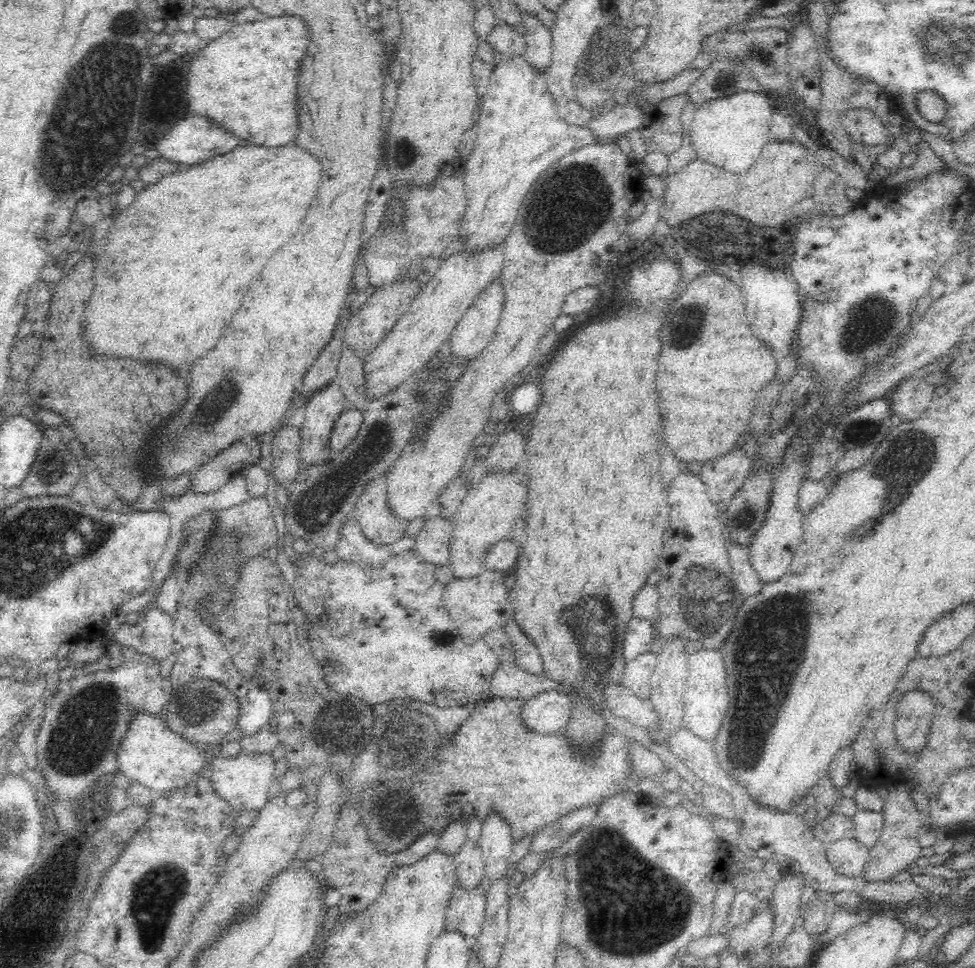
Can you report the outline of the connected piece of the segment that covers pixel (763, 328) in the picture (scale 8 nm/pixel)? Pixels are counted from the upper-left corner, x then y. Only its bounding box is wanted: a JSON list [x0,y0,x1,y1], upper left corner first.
[740,264,802,356]

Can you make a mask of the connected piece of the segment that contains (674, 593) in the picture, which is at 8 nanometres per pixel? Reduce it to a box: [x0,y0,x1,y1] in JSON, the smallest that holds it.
[655,471,745,649]

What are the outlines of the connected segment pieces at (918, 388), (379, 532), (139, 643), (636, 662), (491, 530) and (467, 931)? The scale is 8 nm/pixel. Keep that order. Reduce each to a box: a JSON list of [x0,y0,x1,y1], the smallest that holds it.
[[886,376,934,422],[352,472,409,546],[112,604,177,664],[621,651,657,699],[447,471,528,578],[444,884,485,941]]

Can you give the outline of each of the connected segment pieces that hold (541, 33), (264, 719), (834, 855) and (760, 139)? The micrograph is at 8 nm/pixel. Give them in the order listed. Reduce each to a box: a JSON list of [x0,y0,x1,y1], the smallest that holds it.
[[522,14,552,72],[238,684,273,736],[825,838,869,877],[689,90,773,172]]

